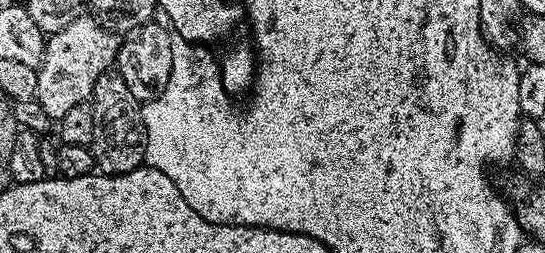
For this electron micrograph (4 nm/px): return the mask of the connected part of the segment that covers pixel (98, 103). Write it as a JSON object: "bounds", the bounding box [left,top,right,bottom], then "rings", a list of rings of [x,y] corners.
{"bounds":[90,70,145,176],"rings":[[[116,70],[104,72],[96,79],[91,99],[94,138],[90,147],[95,167],[105,176],[126,174],[141,167],[145,163],[142,112]]]}

